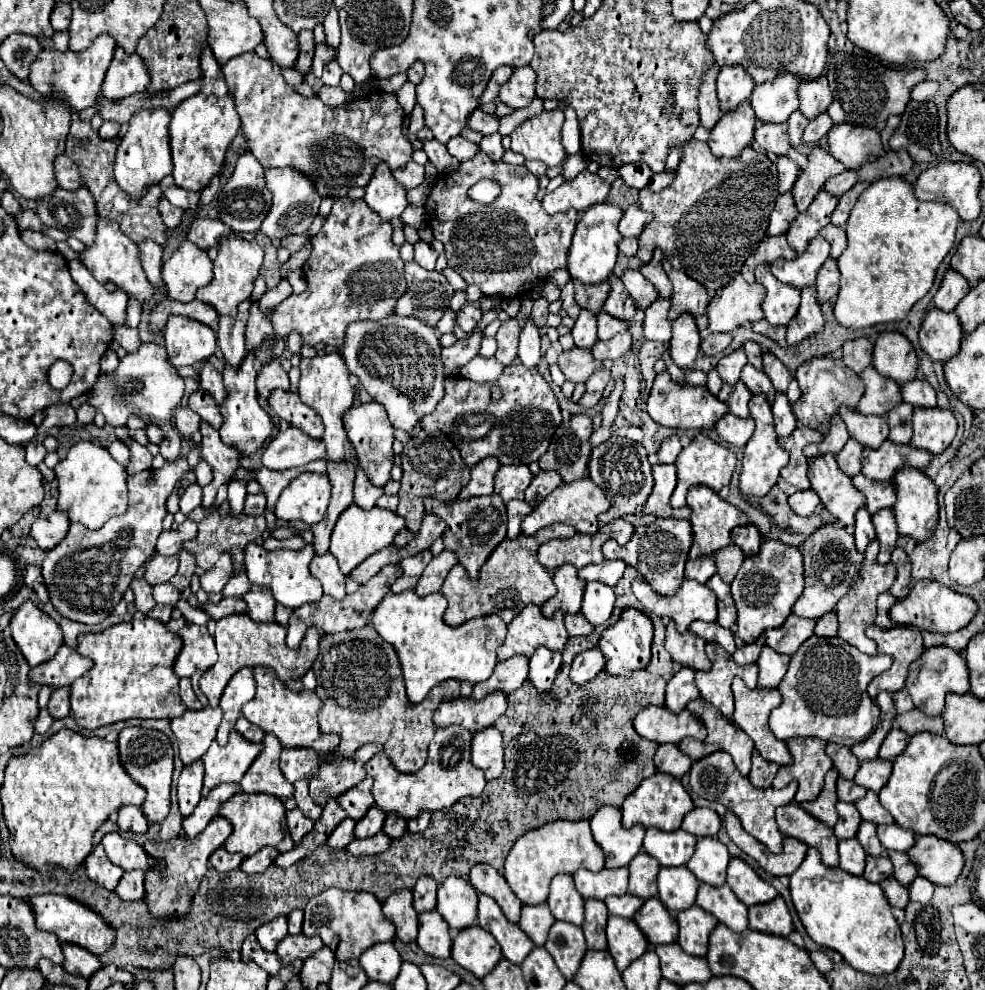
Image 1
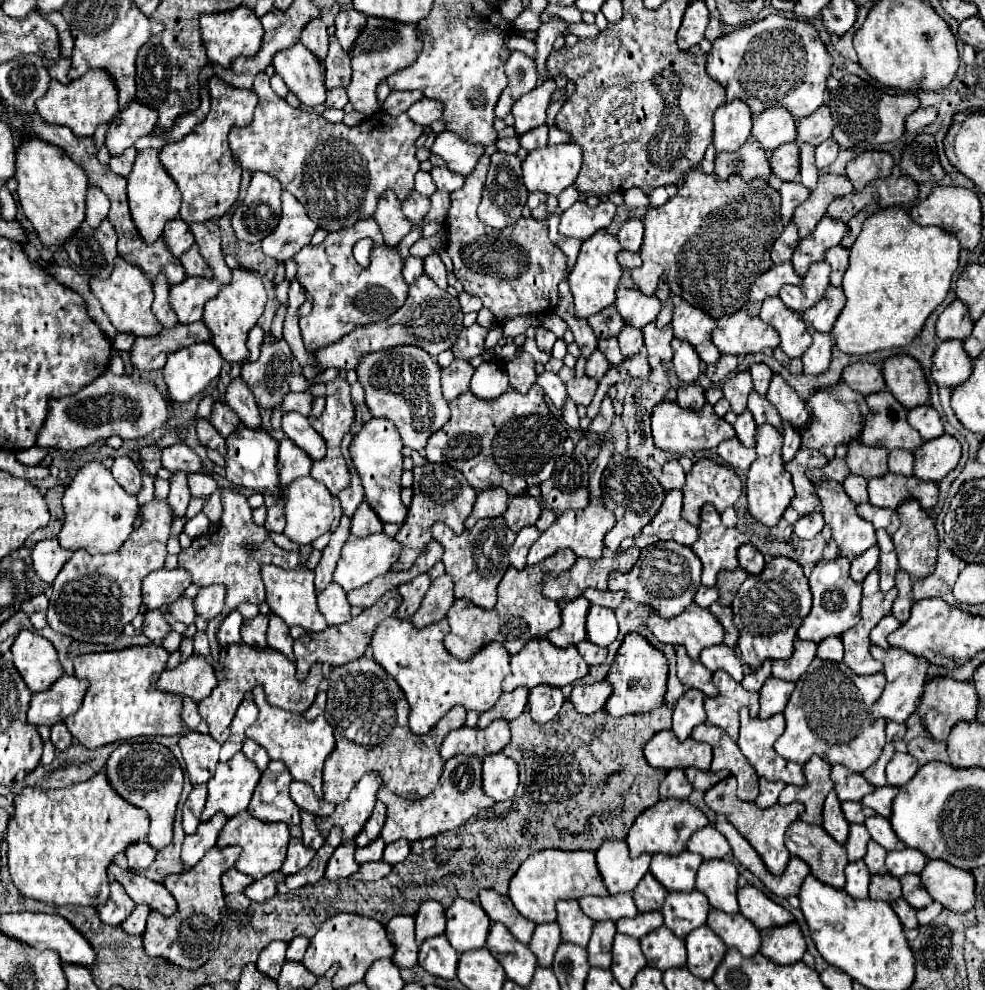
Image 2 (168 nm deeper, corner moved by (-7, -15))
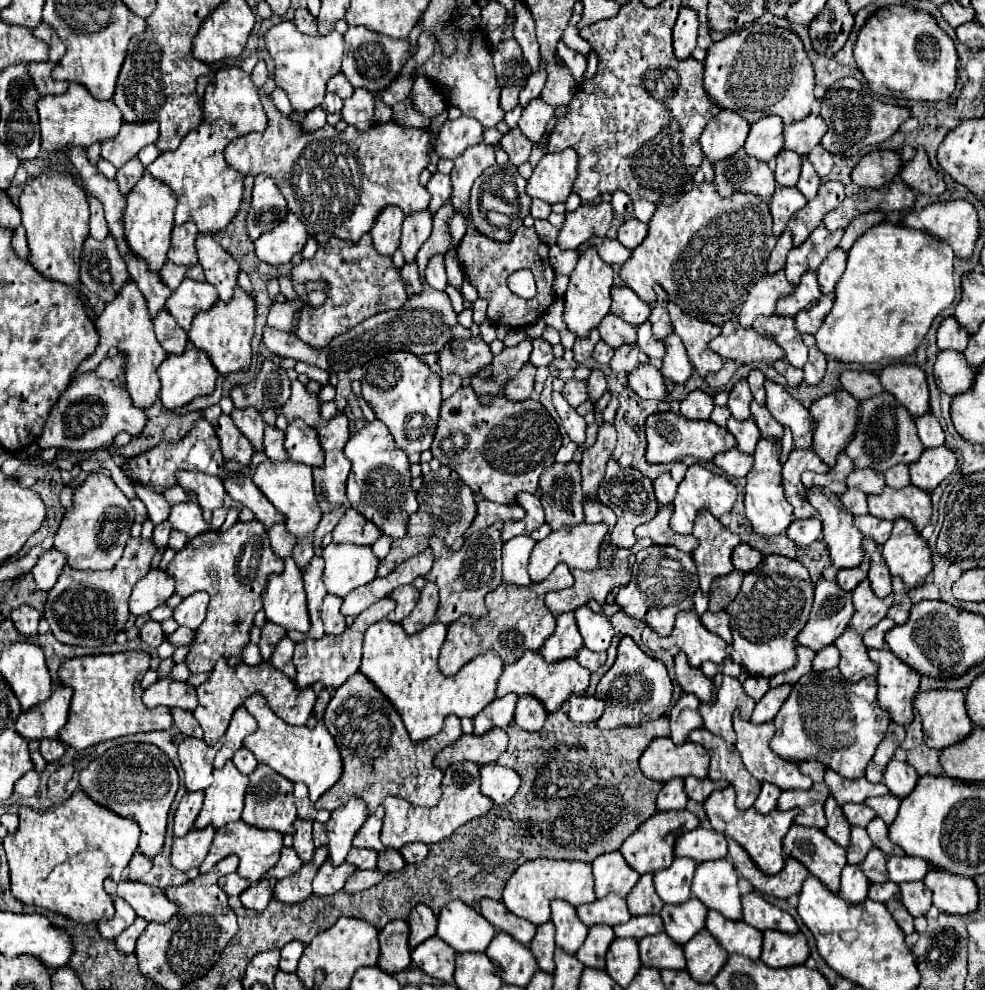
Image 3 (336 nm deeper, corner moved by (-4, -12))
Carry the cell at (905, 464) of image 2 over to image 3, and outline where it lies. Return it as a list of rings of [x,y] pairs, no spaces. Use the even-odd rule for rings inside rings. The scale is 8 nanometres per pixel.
[[[897,464],[897,468],[891,468],[889,472],[885,472],[885,486],[891,488],[905,488],[911,484],[911,476],[909,476],[909,466],[905,464]]]

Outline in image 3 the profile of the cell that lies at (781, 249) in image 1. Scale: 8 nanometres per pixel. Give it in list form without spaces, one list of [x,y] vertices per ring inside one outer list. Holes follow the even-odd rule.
[[[777,272],[777,274],[765,274],[751,290],[749,296],[745,300],[745,304],[741,306],[739,312],[739,324],[743,328],[751,328],[753,320],[757,316],[771,316],[775,312],[775,302],[785,296],[791,294],[795,288],[787,282],[785,272]]]

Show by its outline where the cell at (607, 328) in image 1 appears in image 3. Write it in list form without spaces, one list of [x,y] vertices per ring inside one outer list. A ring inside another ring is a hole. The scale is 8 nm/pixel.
[[[603,340],[597,342],[595,350],[593,350],[593,358],[599,362],[599,364],[609,364],[609,360],[613,358],[613,348],[609,348]]]

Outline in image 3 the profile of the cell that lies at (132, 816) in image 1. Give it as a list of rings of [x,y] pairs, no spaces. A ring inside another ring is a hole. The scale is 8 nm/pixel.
[[[135,852],[135,856],[131,858],[131,862],[127,866],[127,878],[141,880],[149,870],[151,870],[151,860],[147,856],[141,856],[139,852]]]

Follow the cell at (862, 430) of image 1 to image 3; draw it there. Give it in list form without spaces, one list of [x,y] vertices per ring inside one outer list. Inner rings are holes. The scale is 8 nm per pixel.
[[[869,468],[865,472],[861,470],[853,470],[849,474],[847,486],[849,488],[859,488],[865,494],[881,494],[883,492],[883,474],[879,472],[869,472]]]

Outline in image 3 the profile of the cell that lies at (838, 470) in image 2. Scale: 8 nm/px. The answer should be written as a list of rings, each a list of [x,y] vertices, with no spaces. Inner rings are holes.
[[[841,454],[841,456],[837,456],[837,464],[835,464],[825,476],[815,474],[813,484],[815,484],[815,486],[821,486],[821,488],[827,488],[827,490],[831,490],[833,494],[841,496],[841,494],[847,490],[845,480],[847,480],[847,476],[851,474],[851,470],[853,470],[853,462],[849,460],[847,454]]]

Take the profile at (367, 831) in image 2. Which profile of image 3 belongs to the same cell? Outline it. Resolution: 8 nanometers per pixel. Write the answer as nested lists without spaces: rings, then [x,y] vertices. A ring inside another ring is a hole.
[[[377,808],[373,814],[369,814],[365,824],[355,834],[353,846],[355,848],[369,848],[369,850],[375,850],[375,852],[383,852],[385,846],[379,840],[381,826],[383,826],[383,808]]]

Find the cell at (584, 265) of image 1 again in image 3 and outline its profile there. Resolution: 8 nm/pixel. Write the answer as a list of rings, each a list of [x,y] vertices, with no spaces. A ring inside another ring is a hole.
[[[589,248],[585,254],[579,256],[579,262],[571,274],[569,288],[565,292],[565,312],[563,322],[567,324],[567,330],[573,332],[577,338],[589,338],[589,332],[599,326],[599,322],[609,314],[611,306],[611,286],[613,286],[613,268],[605,264],[593,248]]]

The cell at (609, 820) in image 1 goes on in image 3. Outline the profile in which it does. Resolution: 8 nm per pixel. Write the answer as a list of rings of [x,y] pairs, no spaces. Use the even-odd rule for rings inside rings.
[[[619,852],[597,856],[597,860],[593,860],[593,876],[595,876],[597,898],[603,898],[611,892],[627,896],[639,880],[639,874],[633,872],[629,864],[625,864]]]

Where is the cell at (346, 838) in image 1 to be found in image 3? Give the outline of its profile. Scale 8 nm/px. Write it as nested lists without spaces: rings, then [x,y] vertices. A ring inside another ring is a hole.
[[[329,860],[319,868],[319,872],[313,878],[313,894],[315,896],[331,896],[335,892],[339,892],[345,884],[345,880],[355,872],[353,864],[341,864],[339,868],[333,868],[333,864],[329,864]]]

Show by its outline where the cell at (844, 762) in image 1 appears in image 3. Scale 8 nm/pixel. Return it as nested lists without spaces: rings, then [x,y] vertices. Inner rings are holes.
[[[833,770],[825,772],[825,784],[829,786],[831,794],[835,796],[835,800],[843,806],[847,802],[863,802],[865,798],[871,796],[883,796],[889,792],[889,788],[879,782],[879,784],[869,784],[869,780],[865,778],[857,778],[857,780],[849,780],[839,776]]]

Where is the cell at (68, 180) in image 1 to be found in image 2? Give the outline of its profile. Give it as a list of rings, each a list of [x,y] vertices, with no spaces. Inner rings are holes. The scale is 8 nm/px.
[[[88,185],[88,191],[86,191],[86,223],[92,227],[98,227],[100,221],[108,215],[108,209],[110,209],[110,199],[106,197],[106,193],[96,185]]]

